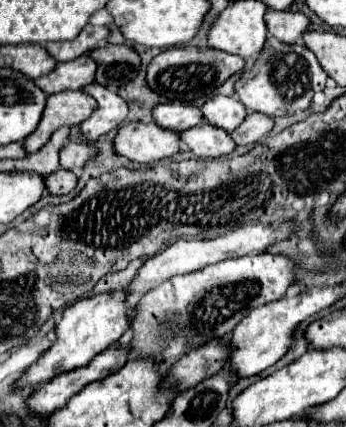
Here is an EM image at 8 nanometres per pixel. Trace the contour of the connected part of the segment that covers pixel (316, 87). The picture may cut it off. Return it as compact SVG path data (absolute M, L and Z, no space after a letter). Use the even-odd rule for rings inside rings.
M269 37L253 67L243 71L235 81L235 95L247 109L259 111L263 115L295 115L297 111L305 111L311 105L313 95L325 89L325 81L327 73L321 71L317 57L303 43L287 45L275 37Z

